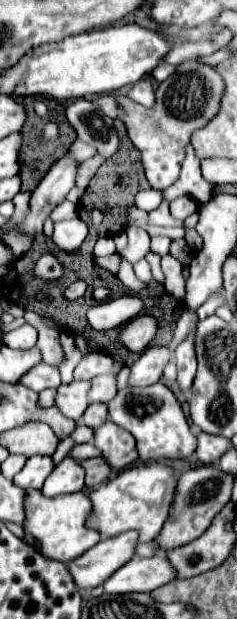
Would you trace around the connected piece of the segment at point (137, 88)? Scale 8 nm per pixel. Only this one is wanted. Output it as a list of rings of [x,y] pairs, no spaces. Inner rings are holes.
[[[146,74],[140,82],[136,82],[128,90],[128,98],[142,104],[142,106],[146,106],[146,108],[154,108],[156,94],[154,94],[154,84],[152,84],[152,74]]]

